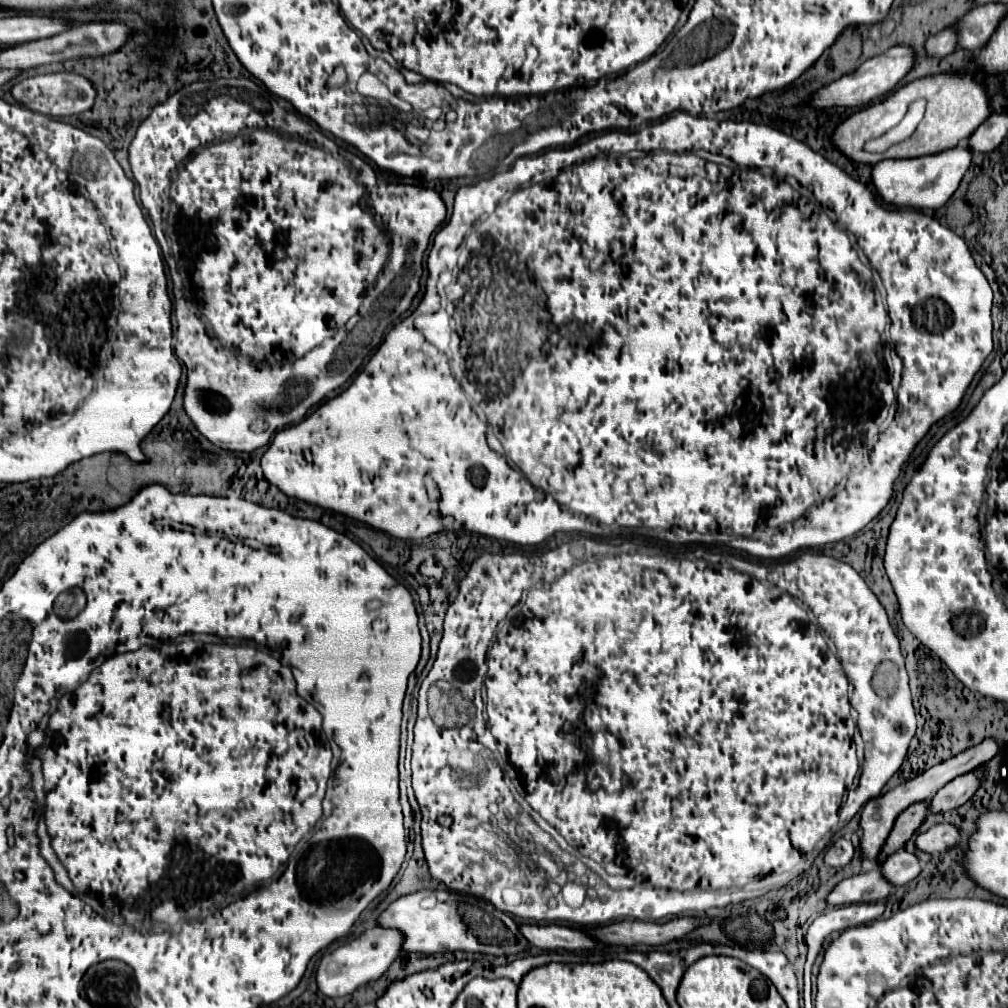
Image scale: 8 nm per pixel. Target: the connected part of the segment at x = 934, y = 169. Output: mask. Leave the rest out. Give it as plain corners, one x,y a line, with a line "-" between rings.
957,145
933,155
913,159
883,159
873,167
873,183
887,203
915,209
939,209
959,187
961,177
971,165
971,159
973,151
967,145

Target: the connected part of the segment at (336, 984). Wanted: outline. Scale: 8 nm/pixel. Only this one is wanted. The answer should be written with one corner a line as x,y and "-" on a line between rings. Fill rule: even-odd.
373,927
361,933
353,941
341,945
331,955
321,959
321,965
317,969
319,989
329,997
345,997
355,993
359,987
381,979
387,973
389,965
403,955
403,941
405,941
405,935
397,933
395,929

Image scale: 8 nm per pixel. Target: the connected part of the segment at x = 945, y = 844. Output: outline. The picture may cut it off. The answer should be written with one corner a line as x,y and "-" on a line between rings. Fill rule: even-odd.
939,823
939,825
933,825
927,833
919,833
915,843
921,851
935,855
935,853
943,853
949,847
953,847
957,839
959,839
959,829
955,825

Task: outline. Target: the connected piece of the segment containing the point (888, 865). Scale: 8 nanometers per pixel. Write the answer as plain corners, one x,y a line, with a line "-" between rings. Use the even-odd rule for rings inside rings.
899,849
885,859
881,871
895,887
899,887
913,881
921,873
921,861
915,853

